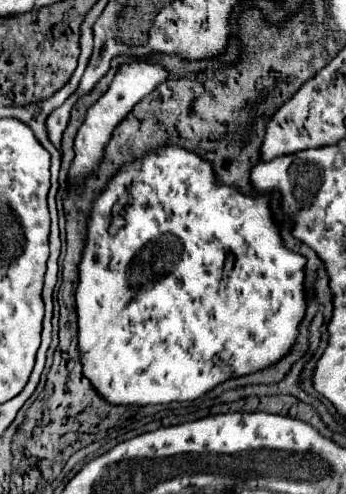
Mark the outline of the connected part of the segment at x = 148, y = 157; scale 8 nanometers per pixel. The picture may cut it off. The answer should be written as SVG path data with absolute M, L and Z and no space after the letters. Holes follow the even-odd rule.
M160 146L158 150L148 150L142 158L134 162L126 162L118 168L118 172L110 178L106 188L92 200L92 208L88 212L86 222L86 242L82 250L82 260L78 264L78 288L76 288L76 314L78 314L78 350L82 362L82 376L90 380L96 394L114 406L154 406L154 404L170 404L170 402L188 402L208 394L214 386L224 382L224 372L212 366L212 360L218 358L236 376L248 376L268 366L280 362L296 344L298 326L306 314L306 290L304 290L304 266L306 258L288 250L282 236L280 224L270 210L270 196L244 196L234 186L224 186L218 182L216 174L212 174L212 194L196 194L184 178L184 170L180 170L180 150L182 146ZM128 190L130 202L126 204L124 228L112 234L112 206L118 198Z

